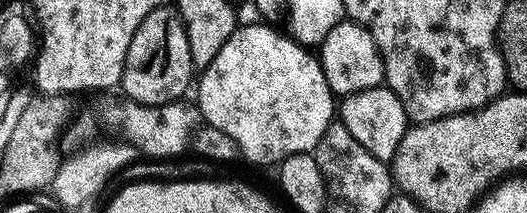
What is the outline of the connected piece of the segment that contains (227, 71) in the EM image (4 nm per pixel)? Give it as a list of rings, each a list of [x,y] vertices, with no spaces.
[[[246,24],[235,28],[232,35],[228,38],[228,42],[224,42],[224,46],[220,46],[220,54],[216,54],[216,58],[212,58],[212,62],[207,68],[201,69],[200,75],[196,80],[196,92],[198,88],[198,100],[196,106],[204,114],[204,118],[212,126],[216,126],[216,130],[224,130],[224,134],[228,134],[228,138],[232,138],[238,144],[239,153],[248,156],[254,164],[274,164],[277,165],[284,158],[288,158],[292,154],[300,154],[301,152],[313,153],[314,148],[320,142],[320,138],[324,134],[324,130],[328,130],[328,126],[336,116],[336,96],[330,91],[326,75],[322,69],[322,61],[317,55],[314,56],[309,47],[303,46],[297,40],[289,35],[281,36],[278,32],[273,32],[266,24]]]

